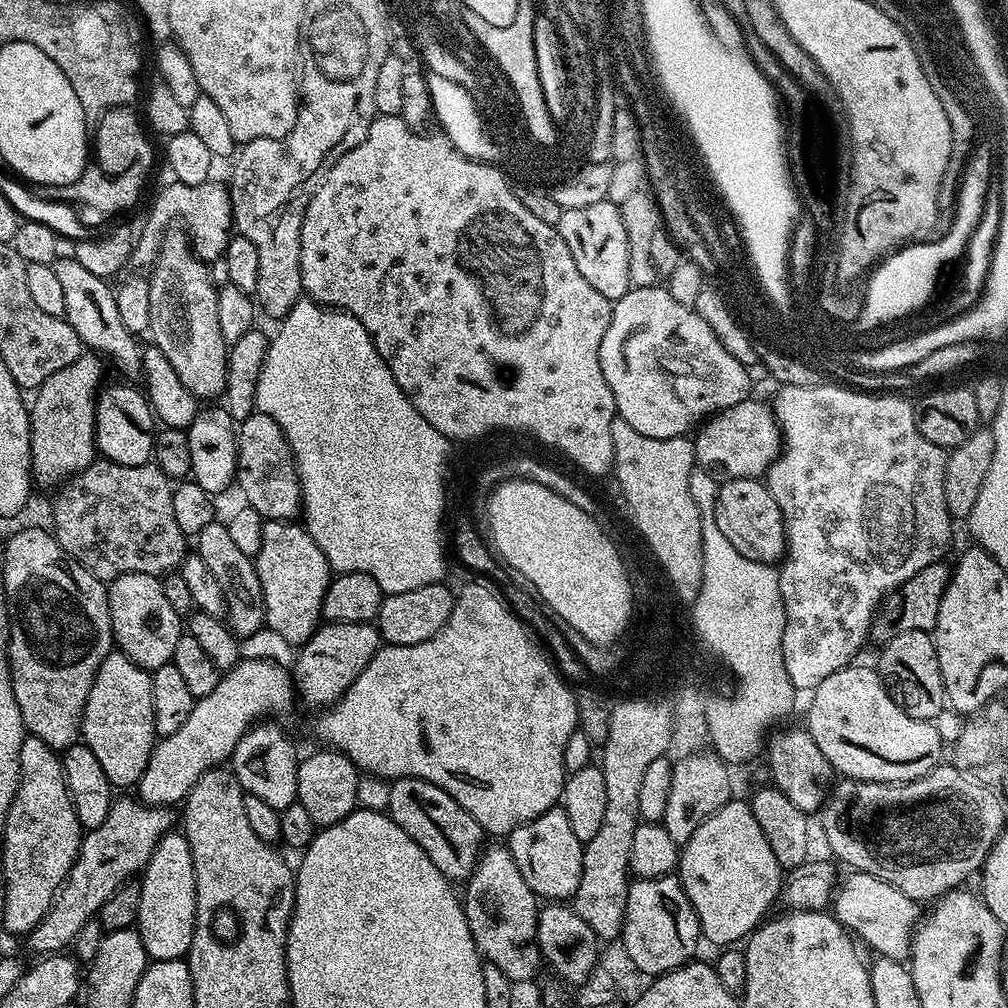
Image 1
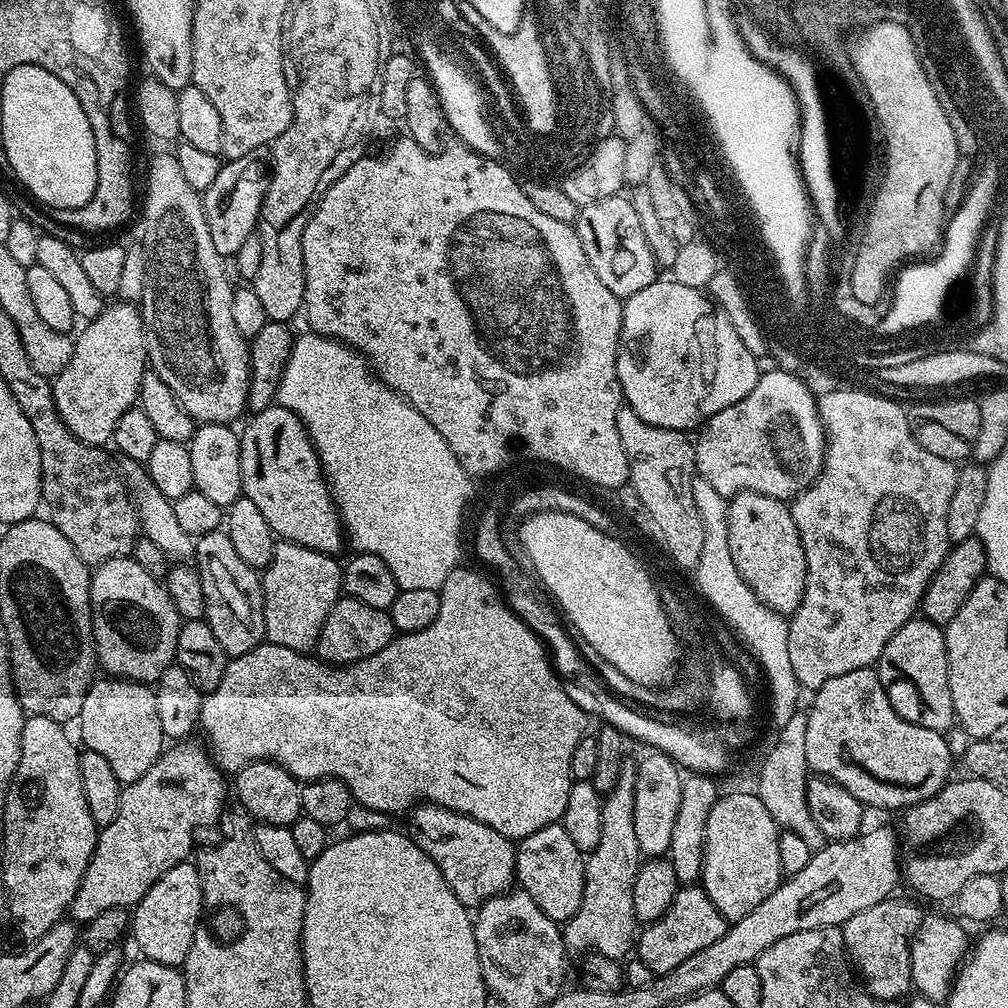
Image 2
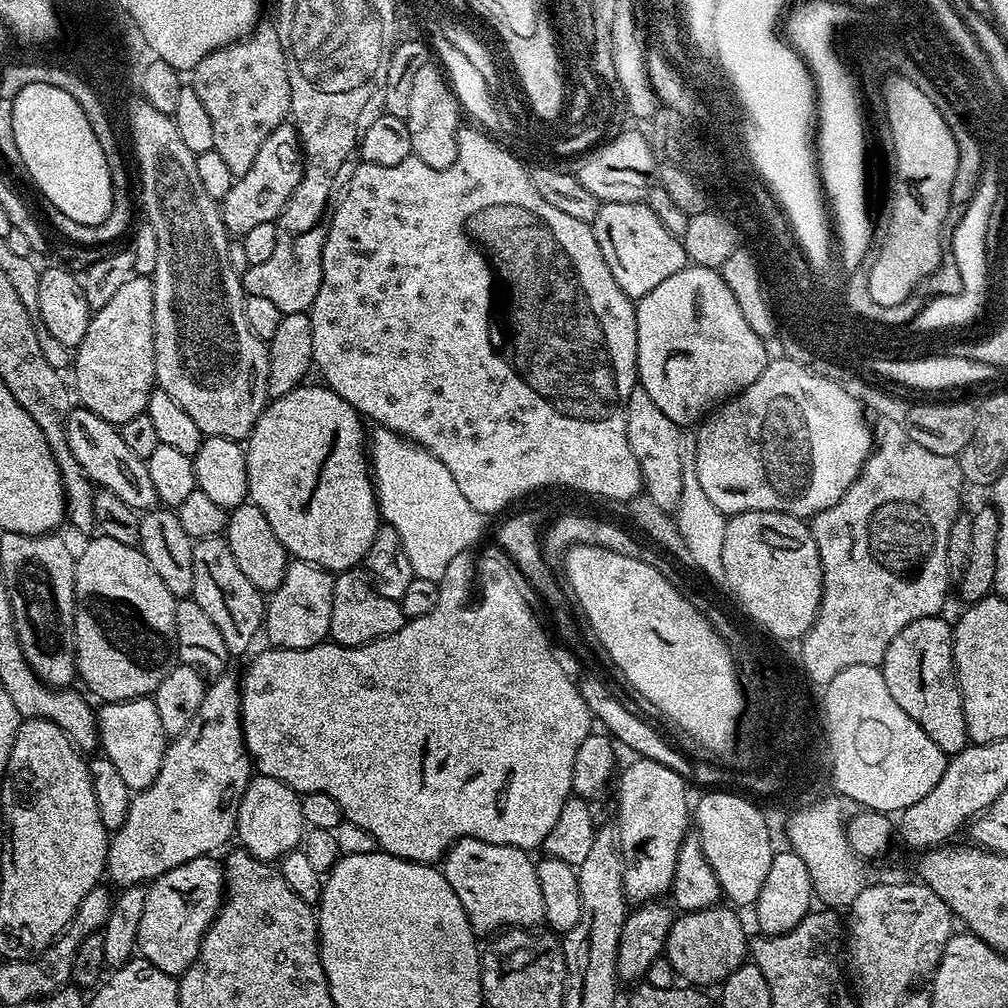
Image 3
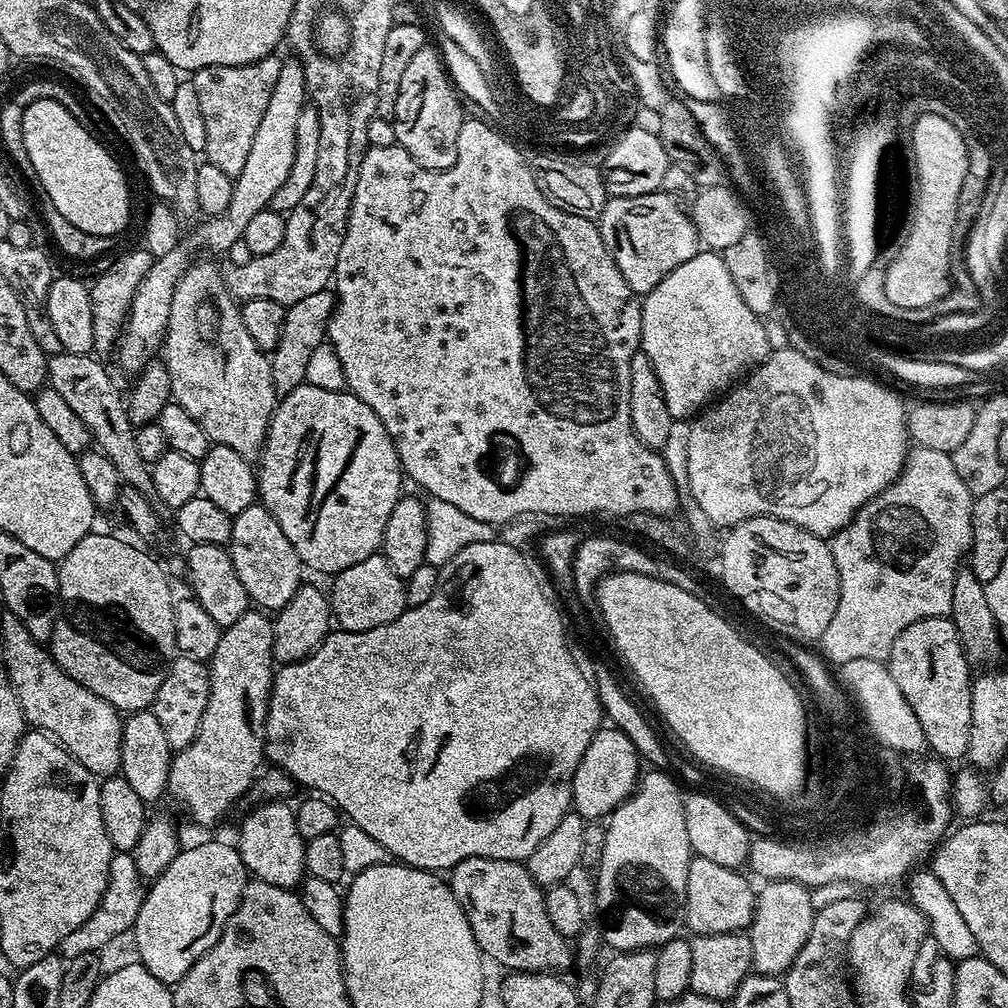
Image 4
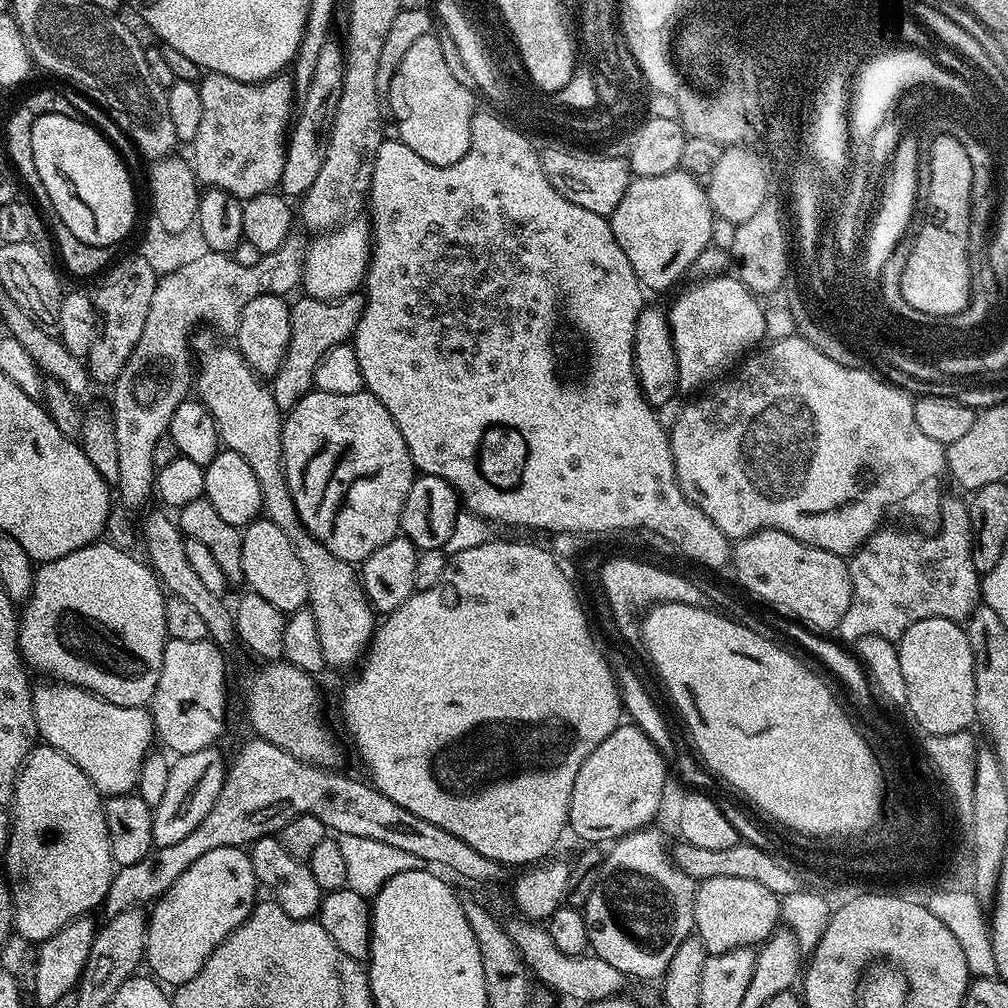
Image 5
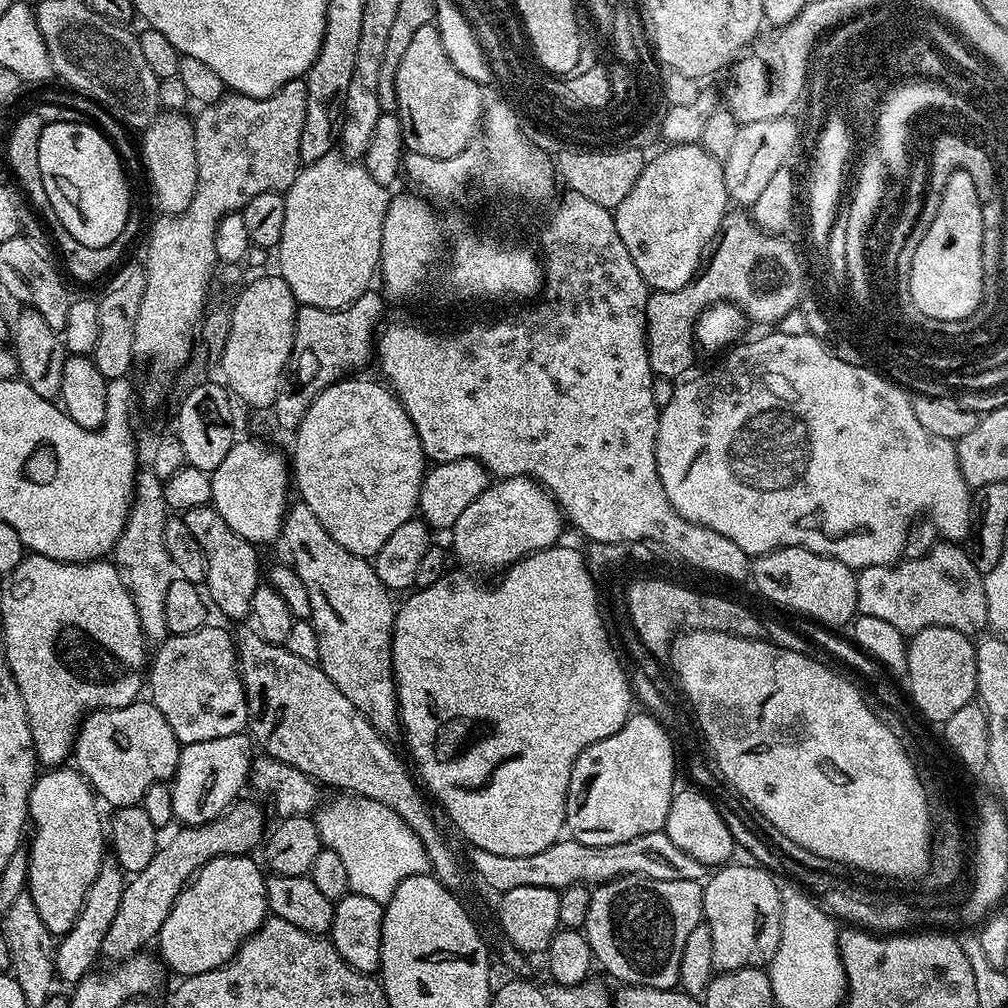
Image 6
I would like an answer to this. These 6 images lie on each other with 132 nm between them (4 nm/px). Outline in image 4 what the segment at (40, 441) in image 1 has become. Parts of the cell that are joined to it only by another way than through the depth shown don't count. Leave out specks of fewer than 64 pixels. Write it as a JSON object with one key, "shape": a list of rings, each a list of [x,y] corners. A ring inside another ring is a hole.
{"shape":[[[295,58],[282,59],[282,70],[278,74],[278,83],[274,86],[273,93],[270,94],[270,102],[266,106],[266,114],[262,114],[262,123],[258,125],[258,131],[254,134],[254,143],[250,146],[250,155],[246,157],[246,163],[242,166],[242,174],[234,177],[232,193],[230,194],[230,206],[220,216],[207,217],[203,221],[205,224],[198,225],[196,232],[190,233],[189,236],[187,233],[180,243],[174,246],[174,250],[170,250],[170,254],[162,254],[155,257],[149,272],[146,274],[146,278],[142,278],[142,282],[134,294],[134,302],[130,306],[128,323],[124,325],[124,335],[121,336],[118,345],[120,364],[126,371],[132,372],[131,374],[139,374],[144,369],[145,364],[153,359],[152,351],[155,348],[157,351],[164,333],[168,330],[170,302],[174,302],[176,283],[184,277],[189,266],[202,253],[212,254],[208,252],[220,252],[220,254],[227,254],[230,246],[234,246],[234,242],[244,239],[246,225],[253,220],[254,214],[258,214],[263,208],[271,205],[275,192],[282,187],[282,182],[286,182],[286,177],[290,175],[290,170],[294,167],[294,150],[298,146],[298,118],[302,115],[302,110],[309,103],[309,100],[306,78],[304,77],[300,61]]]}

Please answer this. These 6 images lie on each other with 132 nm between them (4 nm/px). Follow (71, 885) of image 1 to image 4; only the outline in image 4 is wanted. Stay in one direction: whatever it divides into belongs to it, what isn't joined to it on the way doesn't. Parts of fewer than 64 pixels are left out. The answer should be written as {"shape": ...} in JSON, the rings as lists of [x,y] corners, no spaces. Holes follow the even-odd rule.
{"shape":[[[249,610],[242,614],[218,638],[218,650],[214,650],[210,661],[212,681],[206,710],[198,726],[196,736],[185,748],[179,749],[172,757],[168,775],[167,795],[173,796],[192,815],[196,824],[216,824],[240,799],[249,795],[262,765],[264,755],[264,727],[268,717],[268,695],[272,692],[274,675],[274,634],[272,620],[263,611]]]}

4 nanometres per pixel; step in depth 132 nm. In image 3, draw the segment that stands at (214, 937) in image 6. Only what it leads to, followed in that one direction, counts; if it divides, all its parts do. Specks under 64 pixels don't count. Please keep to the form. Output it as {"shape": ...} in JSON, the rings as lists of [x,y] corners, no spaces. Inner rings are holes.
{"shape":[[[212,856],[194,858],[182,866],[174,866],[174,870],[170,870],[159,876],[158,879],[151,881],[146,898],[146,910],[142,914],[142,922],[138,926],[136,946],[139,955],[154,966],[158,966],[158,970],[179,977],[196,961],[200,943],[204,941],[204,935],[208,933],[212,919],[220,911],[225,895],[224,869],[221,861]]]}

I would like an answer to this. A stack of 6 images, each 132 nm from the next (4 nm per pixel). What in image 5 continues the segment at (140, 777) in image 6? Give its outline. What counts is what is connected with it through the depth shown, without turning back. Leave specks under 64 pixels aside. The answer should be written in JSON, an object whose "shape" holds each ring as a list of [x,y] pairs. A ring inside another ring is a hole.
{"shape":[[[44,683],[48,684],[36,684],[32,688],[34,722],[39,739],[47,747],[66,754],[66,758],[90,778],[101,797],[129,795],[140,777],[142,762],[154,744],[151,711],[147,707],[127,708],[111,704],[70,684]]]}

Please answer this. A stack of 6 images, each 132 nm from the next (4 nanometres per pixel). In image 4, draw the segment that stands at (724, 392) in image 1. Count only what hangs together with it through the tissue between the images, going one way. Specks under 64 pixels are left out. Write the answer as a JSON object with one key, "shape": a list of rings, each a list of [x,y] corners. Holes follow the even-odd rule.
{"shape":[[[716,250],[697,252],[690,262],[682,262],[678,270],[662,278],[662,282],[643,297],[640,347],[658,374],[673,420],[695,417],[709,401],[731,389],[745,373],[763,364],[770,355],[764,320],[742,302],[742,294],[738,294],[738,286],[734,286],[734,278],[730,270],[726,270],[723,255]]]}

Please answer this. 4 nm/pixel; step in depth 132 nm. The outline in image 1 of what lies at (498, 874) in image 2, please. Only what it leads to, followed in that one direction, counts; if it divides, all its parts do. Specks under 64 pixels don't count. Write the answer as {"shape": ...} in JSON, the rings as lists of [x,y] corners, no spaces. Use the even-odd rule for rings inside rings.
{"shape":[[[403,776],[400,780],[390,783],[390,802],[388,803],[387,815],[392,821],[438,866],[438,870],[450,882],[467,881],[476,868],[476,861],[480,858],[480,853],[485,847],[486,833],[484,828],[478,823],[446,790],[434,786],[425,780],[414,780],[410,776]]]}

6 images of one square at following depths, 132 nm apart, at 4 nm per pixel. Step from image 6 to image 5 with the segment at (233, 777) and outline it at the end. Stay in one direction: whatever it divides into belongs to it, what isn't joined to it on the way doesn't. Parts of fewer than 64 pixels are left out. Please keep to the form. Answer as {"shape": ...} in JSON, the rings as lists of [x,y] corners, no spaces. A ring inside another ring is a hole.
{"shape":[[[216,746],[203,748],[194,754],[176,756],[171,761],[172,769],[170,779],[166,782],[166,794],[162,797],[162,802],[158,802],[158,806],[152,814],[152,843],[155,847],[165,848],[182,842],[182,838],[186,838],[186,834],[190,834],[190,830],[194,830],[194,826],[198,826],[198,822],[202,822],[202,818],[206,818],[206,814],[210,814],[210,810],[222,790],[226,775],[226,758],[224,760],[223,754],[218,749],[219,747]]]}

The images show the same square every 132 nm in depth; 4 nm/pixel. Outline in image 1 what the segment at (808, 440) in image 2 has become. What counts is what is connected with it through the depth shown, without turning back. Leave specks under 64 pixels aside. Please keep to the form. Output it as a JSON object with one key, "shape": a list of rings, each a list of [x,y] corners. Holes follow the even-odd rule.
{"shape":[[[749,398],[705,419],[695,433],[694,443],[699,467],[717,477],[729,476],[737,480],[763,477],[780,454],[782,437],[771,407],[765,401],[763,404],[760,400]]]}

